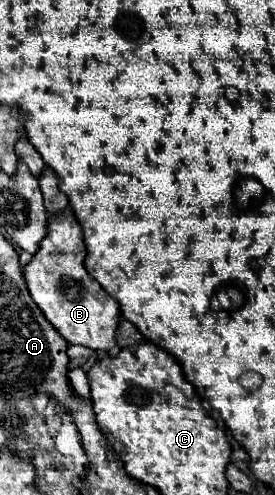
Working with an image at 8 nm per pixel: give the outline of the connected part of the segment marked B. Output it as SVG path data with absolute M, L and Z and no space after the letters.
M73 212L49 218L49 234L41 242L39 254L23 268L29 294L41 308L43 316L69 342L91 350L111 350L117 344L117 326L121 320L119 302L109 296L101 284L91 278L83 266L87 248L83 230Z

